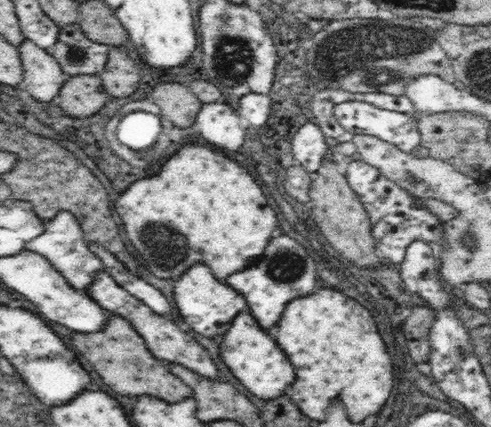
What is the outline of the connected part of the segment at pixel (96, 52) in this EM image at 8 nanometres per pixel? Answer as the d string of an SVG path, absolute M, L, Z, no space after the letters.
M75 22L60 27L57 43L50 54L70 76L95 75L105 69L111 48L87 38Z

